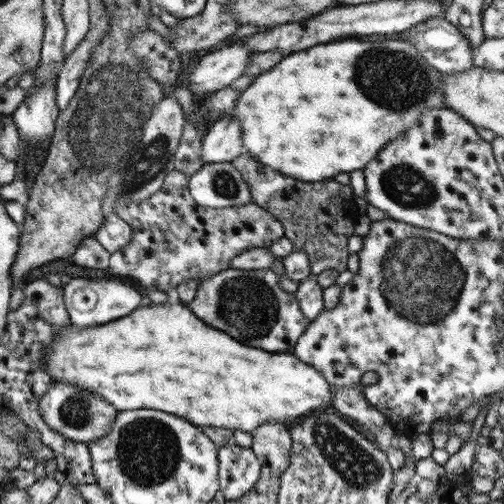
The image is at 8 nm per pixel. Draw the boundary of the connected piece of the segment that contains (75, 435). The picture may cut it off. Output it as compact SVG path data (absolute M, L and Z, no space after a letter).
M52 381L47 387L47 391L40 396L38 408L40 418L47 428L57 432L66 440L83 443L95 441L105 436L111 429L118 412L109 404L105 404L103 400L99 400L99 396L95 398L93 394L83 392L76 386L69 386L57 381Z

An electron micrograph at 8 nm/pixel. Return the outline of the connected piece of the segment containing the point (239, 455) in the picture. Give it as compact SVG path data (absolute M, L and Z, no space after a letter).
M236 445L218 448L217 480L224 500L242 497L260 476L259 461L250 449Z

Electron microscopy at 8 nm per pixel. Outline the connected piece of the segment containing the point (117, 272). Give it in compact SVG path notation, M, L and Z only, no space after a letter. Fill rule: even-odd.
M175 168L165 175L161 186L150 198L127 205L119 204L117 201L114 213L130 226L131 236L129 242L119 250L119 254L115 253L115 257L109 259L107 271L112 276L135 280L145 289L156 288L164 293L186 278L195 278L197 282L211 278L214 274L229 269L230 260L234 256L249 249L266 248L273 241L283 237L284 233L282 224L255 203L217 209L195 204L188 192L188 176Z

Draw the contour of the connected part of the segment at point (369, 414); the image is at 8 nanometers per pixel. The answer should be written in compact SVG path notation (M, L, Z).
M365 372L359 380L360 384L348 386L345 389L334 389L333 399L331 399L331 409L337 410L339 415L343 414L343 416L354 420L373 435L385 426L386 419L365 401L365 398L359 393L359 387L373 384L376 381L377 374L375 372Z

